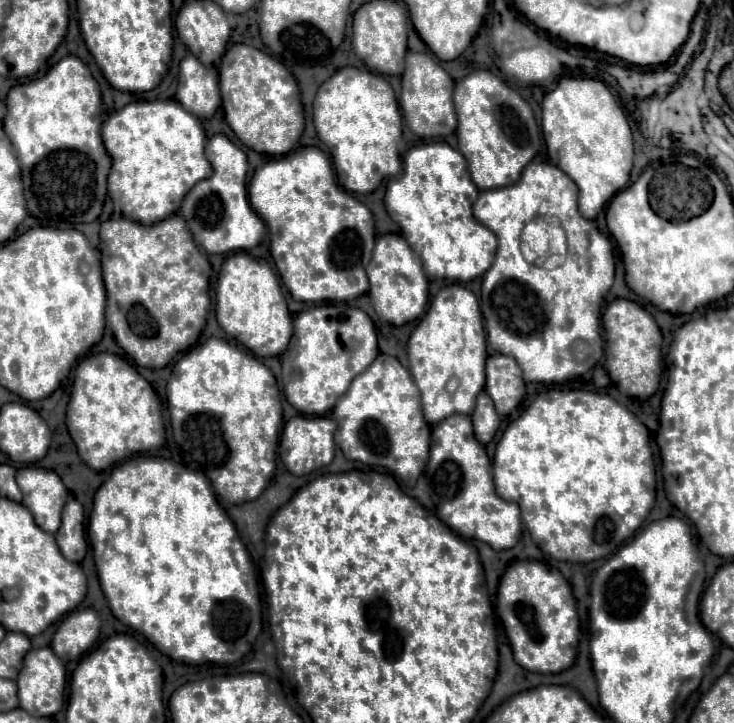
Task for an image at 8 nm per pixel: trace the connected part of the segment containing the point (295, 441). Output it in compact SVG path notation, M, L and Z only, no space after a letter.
M293 417L287 421L281 437L281 461L285 463L287 471L293 475L307 475L323 465L329 465L335 455L335 443L333 443L333 433L337 425L329 417Z

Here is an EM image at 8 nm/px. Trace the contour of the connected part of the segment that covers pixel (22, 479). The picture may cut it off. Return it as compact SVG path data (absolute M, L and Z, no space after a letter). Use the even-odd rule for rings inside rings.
M23 467L17 471L19 489L23 489L23 505L35 517L35 523L49 533L57 533L61 511L67 503L67 489L61 479L47 469Z

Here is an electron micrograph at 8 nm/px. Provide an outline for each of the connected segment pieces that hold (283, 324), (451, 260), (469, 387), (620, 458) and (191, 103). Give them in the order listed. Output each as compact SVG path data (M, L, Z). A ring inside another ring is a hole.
M249 253L229 255L217 281L217 323L257 357L281 355L291 339L293 323L277 275Z
M425 143L413 147L405 155L403 175L389 179L387 193L385 193L385 207L387 213L395 223L399 223L403 237L411 245L411 249L421 257L423 269L427 277L435 279L451 279L451 281L471 281L481 277L493 263L493 253L497 249L497 237L491 229L479 223L473 217L473 203L477 201L479 189L471 181L471 173L467 167L465 157L451 149L447 143Z
M461 285L443 287L425 317L413 329L407 343L407 355L411 375L421 391L423 415L427 423L439 423L453 413L471 415L475 399L485 387L487 359L483 315L473 291ZM451 383L455 383L455 389L451 389Z
M553 389L547 393L541 393L537 399L523 411L523 415L519 419L515 419L503 433L501 441L497 443L497 451L495 451L495 459L493 459L493 475L495 475L495 489L499 493L499 497L503 497L505 501L515 501L519 503L521 510L522 523L531 533L531 539L535 541L535 545L549 557L557 559L557 561L571 561L571 563L589 563L595 559L603 559L611 553L615 553L615 549L619 549L619 545L623 545L629 537L633 537L633 533L641 527L641 523L645 521L645 515L649 515L653 503L655 503L655 461L653 461L653 451L649 445L649 429L623 405L619 405L613 397L606 393L592 392L579 389ZM631 513L631 529L627 527L627 523L623 521L625 515Z
M187 55L181 61L175 99L199 119L211 119L221 105L219 73L205 67L195 55Z

